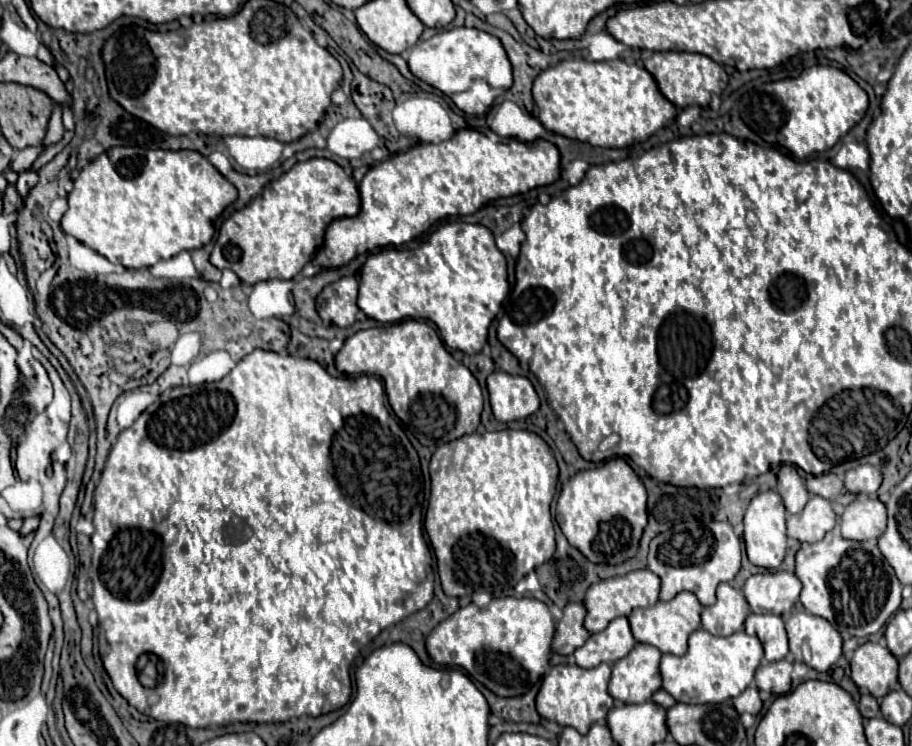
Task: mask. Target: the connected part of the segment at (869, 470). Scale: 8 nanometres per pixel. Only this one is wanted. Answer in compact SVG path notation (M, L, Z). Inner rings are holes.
M859 465L845 473L845 489L849 493L871 495L881 485L881 473L873 465Z

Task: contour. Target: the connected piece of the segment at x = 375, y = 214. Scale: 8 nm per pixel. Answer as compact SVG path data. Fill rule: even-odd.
M459 129L451 139L443 143L419 143L407 151L397 153L393 159L379 163L367 171L363 181L359 183L361 193L361 211L355 217L341 217L335 219L323 237L321 247L311 257L311 265L317 265L321 271L331 271L347 265L361 253L383 249L383 247L399 247L421 233L425 233L437 219L449 215L471 215L485 203L511 197L517 193L527 193L535 187L549 185L559 179L561 173L561 155L557 147L549 141L531 141L521 143L517 139L499 137L489 129Z

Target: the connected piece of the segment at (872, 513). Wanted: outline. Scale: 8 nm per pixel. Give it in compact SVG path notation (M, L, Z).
M857 497L841 515L841 535L853 541L877 539L887 527L887 511L879 499Z

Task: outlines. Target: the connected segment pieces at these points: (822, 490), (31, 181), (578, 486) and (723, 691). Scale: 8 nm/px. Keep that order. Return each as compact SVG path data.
M835 473L807 475L807 491L813 495L821 495L825 499L833 499L839 493L843 493L843 481Z
M25 171L25 173L19 173L19 179L17 179L17 193L21 199L25 199L31 191L31 187L35 187L37 183L37 173L35 171Z
M614 457L601 467L575 473L561 487L555 519L567 541L589 561L617 565L631 559L639 549L639 539L647 525L647 491L631 465Z
M695 629L689 637L689 649L685 655L663 655L659 663L661 689L673 695L679 703L705 705L723 703L737 697L753 681L753 675L763 659L763 647L759 639L737 631L729 637L715 637L705 629Z

